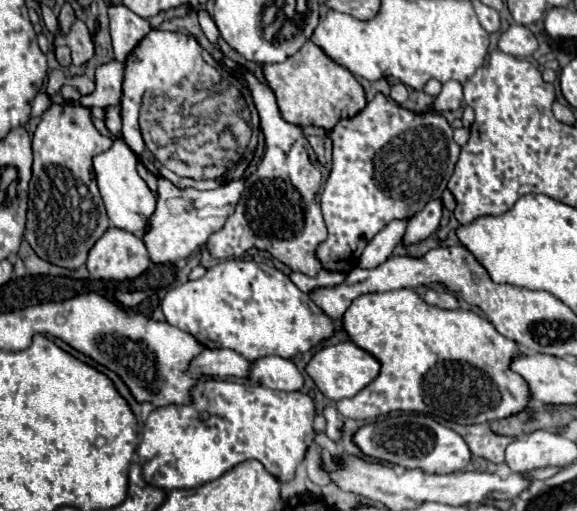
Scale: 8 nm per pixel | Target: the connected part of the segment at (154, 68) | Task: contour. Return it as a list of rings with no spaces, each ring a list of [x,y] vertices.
[[[152,29],[136,47],[134,51],[126,57],[124,63],[124,83],[122,83],[122,103],[120,103],[120,115],[122,115],[122,139],[126,141],[126,145],[138,155],[138,159],[146,165],[146,155],[152,155],[146,145],[144,139],[136,123],[136,115],[140,109],[140,95],[144,95],[144,91],[148,91],[148,87],[156,87],[156,83],[160,83],[162,87],[168,83],[168,87],[172,83],[180,83],[180,79],[184,79],[190,69],[192,69],[192,61],[200,55],[208,62],[208,64],[216,66],[216,61],[211,54],[202,49],[198,45],[198,41],[190,35],[184,33],[174,33],[174,31],[160,31],[160,29]]]

